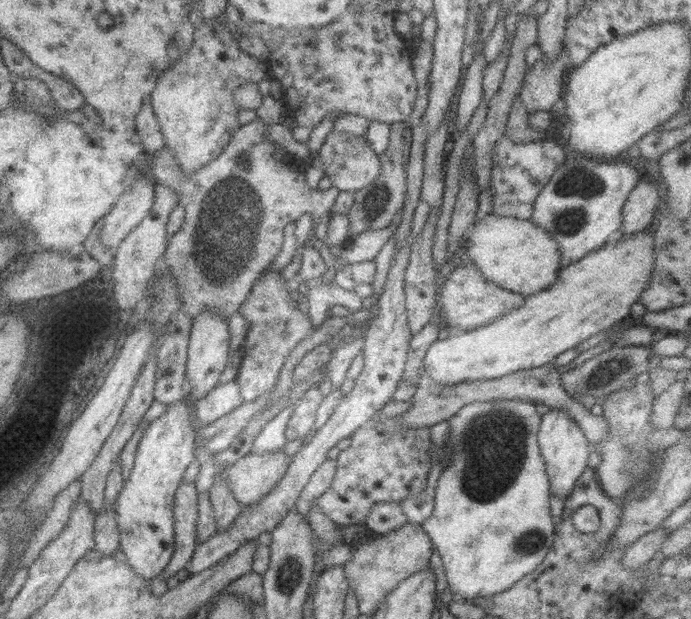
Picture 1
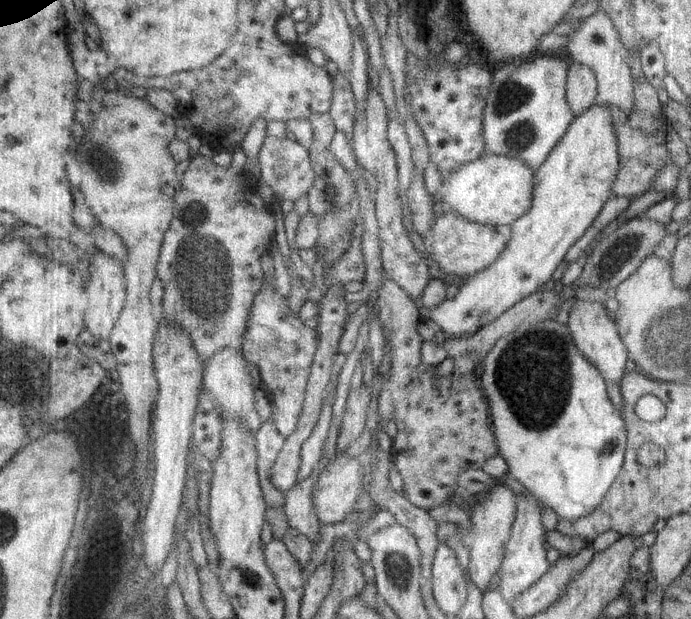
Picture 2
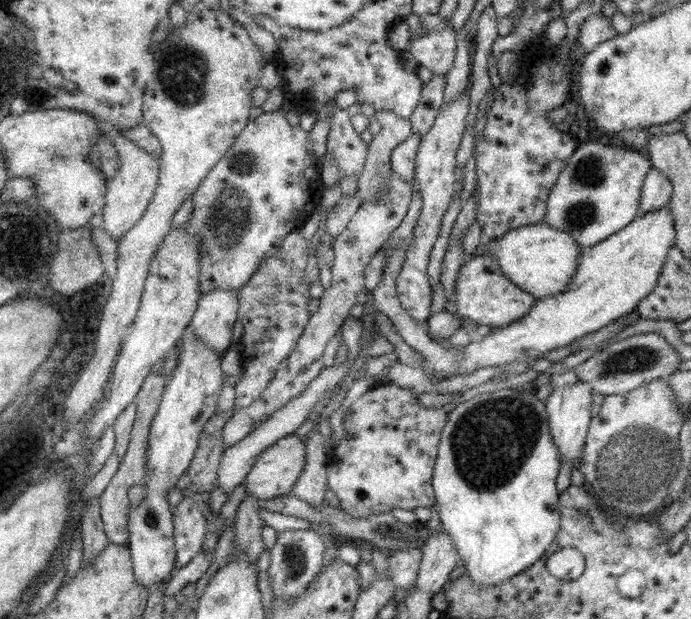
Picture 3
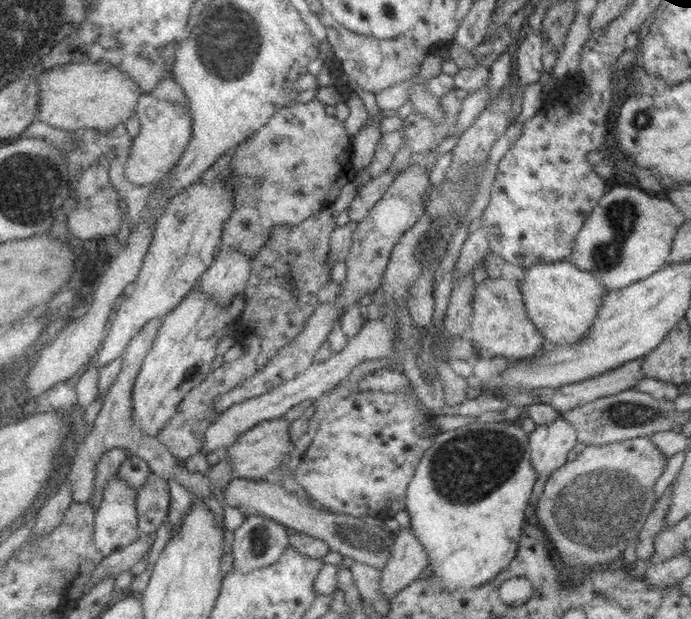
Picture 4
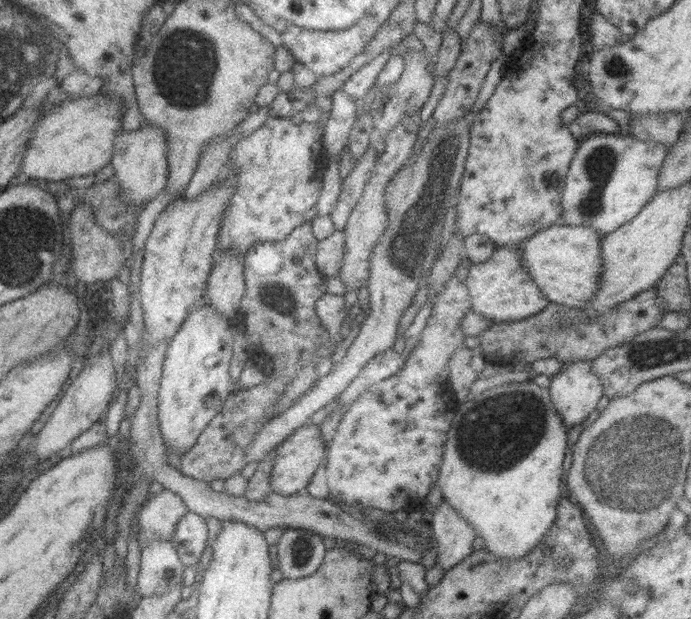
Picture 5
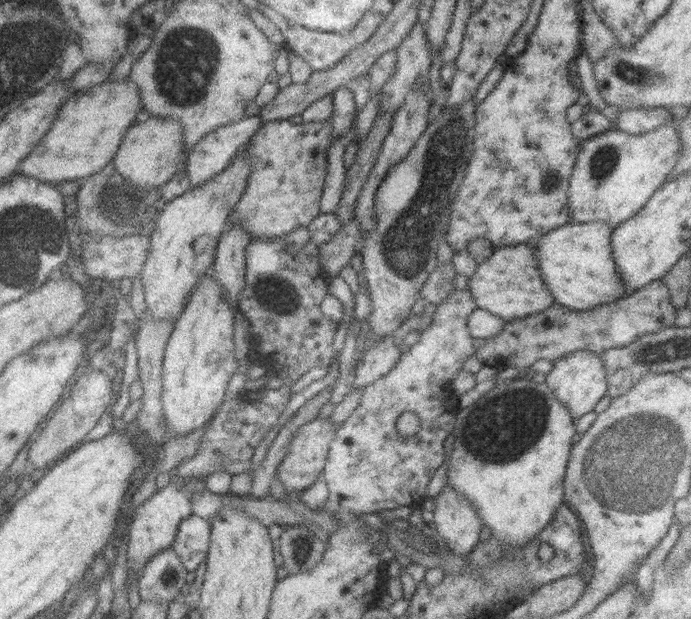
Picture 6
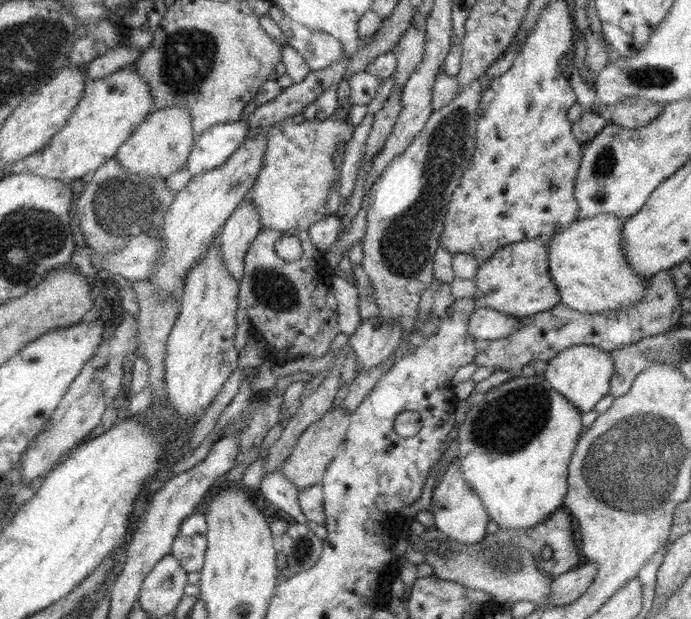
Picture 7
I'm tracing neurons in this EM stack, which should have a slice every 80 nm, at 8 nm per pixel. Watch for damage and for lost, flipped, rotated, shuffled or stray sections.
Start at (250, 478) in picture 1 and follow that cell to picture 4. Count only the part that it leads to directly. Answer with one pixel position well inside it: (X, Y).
(261, 450)

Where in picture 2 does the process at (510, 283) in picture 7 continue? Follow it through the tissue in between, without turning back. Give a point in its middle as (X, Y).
(460, 248)

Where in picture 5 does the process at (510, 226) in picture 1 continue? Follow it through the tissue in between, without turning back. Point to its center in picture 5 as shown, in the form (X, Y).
(565, 262)

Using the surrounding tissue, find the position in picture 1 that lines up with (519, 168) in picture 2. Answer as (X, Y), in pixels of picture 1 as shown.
(561, 248)

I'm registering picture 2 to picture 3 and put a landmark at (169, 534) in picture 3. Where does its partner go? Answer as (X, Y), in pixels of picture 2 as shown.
(272, 585)

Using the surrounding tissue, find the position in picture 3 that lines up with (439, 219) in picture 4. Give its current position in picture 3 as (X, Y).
(419, 216)

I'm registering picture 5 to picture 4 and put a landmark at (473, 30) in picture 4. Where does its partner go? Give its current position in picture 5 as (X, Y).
(428, 0)

